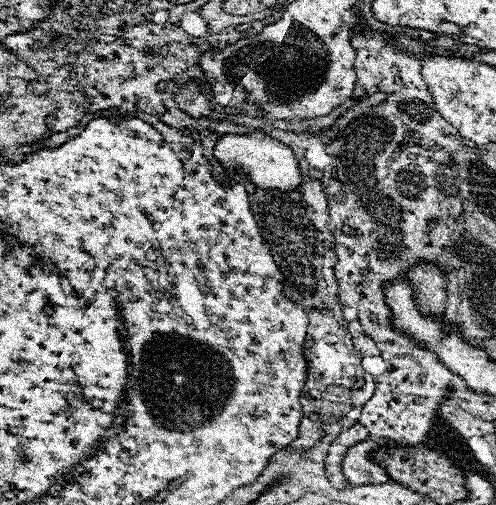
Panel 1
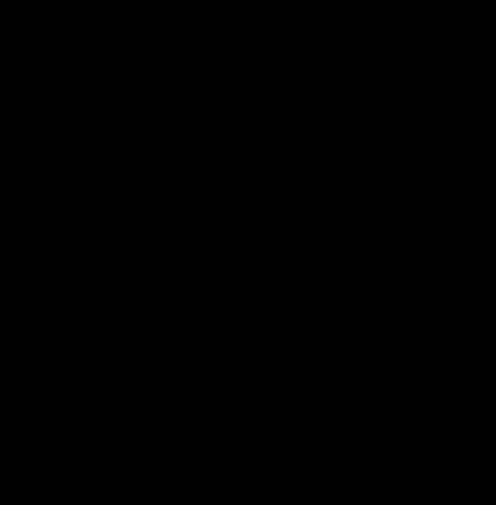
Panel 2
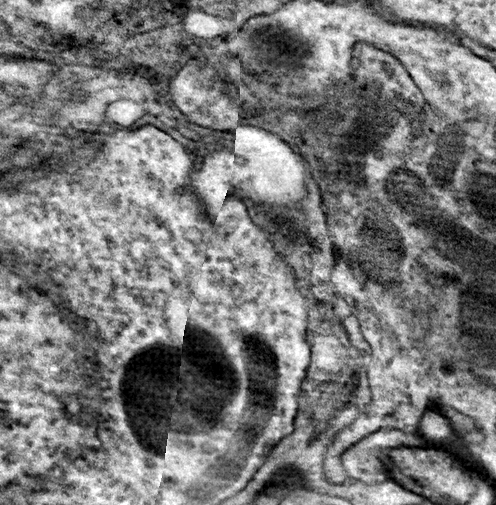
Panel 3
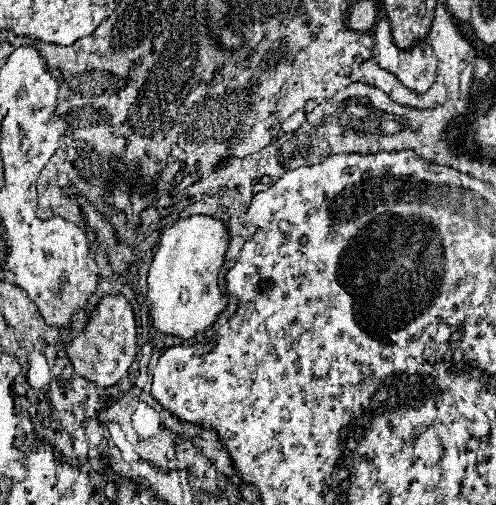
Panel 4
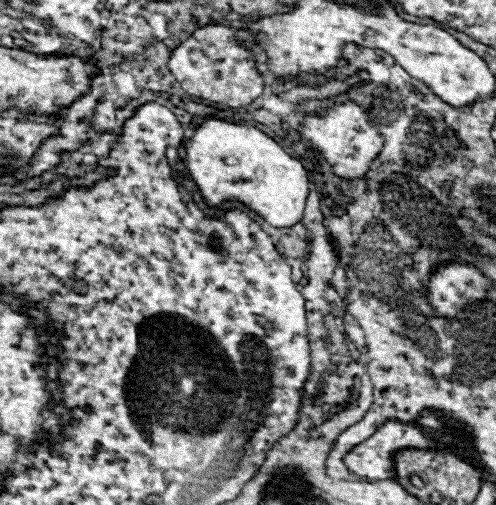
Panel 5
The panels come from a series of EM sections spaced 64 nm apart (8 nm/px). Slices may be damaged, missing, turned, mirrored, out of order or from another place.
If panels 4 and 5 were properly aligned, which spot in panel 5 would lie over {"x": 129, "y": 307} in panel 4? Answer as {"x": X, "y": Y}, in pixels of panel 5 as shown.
{"x": 238, "y": 103}

